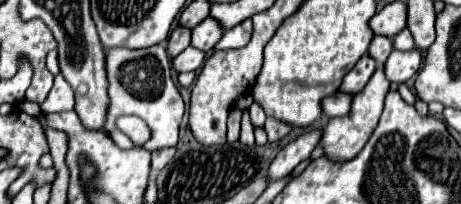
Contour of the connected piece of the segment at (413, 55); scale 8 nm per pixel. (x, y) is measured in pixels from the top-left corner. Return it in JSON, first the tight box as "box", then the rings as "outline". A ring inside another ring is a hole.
{"box":[383,50,421,84],"outline":[[[393,50],[383,68],[385,68],[385,76],[389,82],[403,84],[411,76],[417,74],[419,66],[421,66],[421,56],[417,50],[409,50],[409,52]]]}

